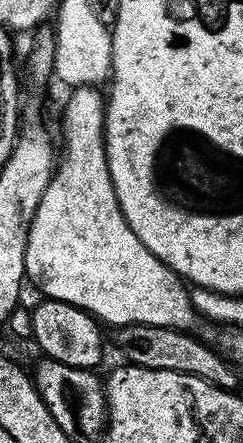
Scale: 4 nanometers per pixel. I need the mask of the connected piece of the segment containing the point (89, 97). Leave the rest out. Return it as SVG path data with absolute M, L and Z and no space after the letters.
M83 85L72 90L61 113L61 129L65 132L65 154L60 154L55 175L49 181L47 191L35 211L35 219L29 228L25 252L25 276L42 289L46 298L71 303L92 313L98 322L106 326L158 325L168 329L192 330L199 320L193 308L193 298L186 282L169 269L154 253L147 251L131 231L127 219L117 202L115 187L111 183L111 171L105 154L106 98L101 89Z

